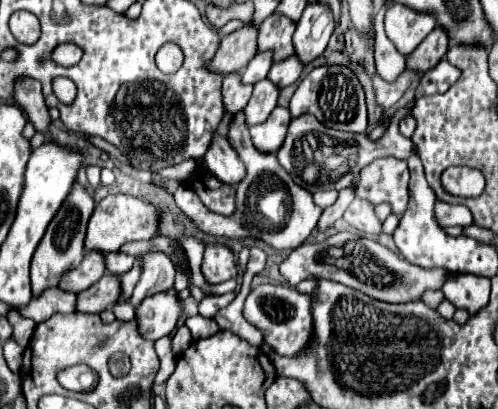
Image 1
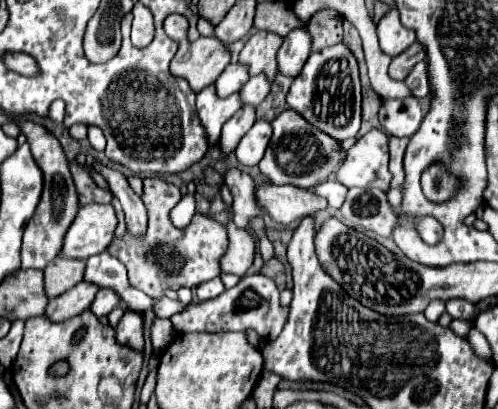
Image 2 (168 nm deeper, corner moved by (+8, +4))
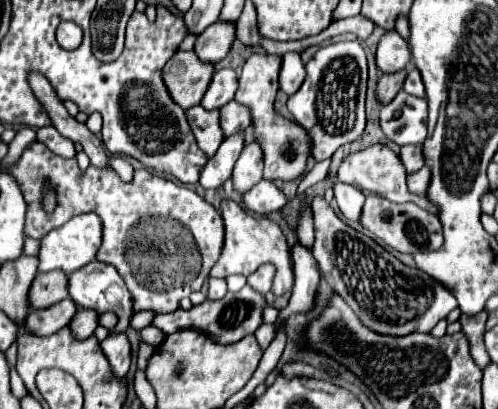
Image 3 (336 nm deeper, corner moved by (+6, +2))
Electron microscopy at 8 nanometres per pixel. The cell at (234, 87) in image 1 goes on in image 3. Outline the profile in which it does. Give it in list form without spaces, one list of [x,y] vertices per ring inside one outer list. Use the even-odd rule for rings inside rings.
[[[192,106],[190,110],[186,110],[186,118],[196,144],[202,148],[202,152],[206,152],[208,158],[212,158],[224,140],[222,128],[218,126],[218,110],[208,112],[202,106]]]

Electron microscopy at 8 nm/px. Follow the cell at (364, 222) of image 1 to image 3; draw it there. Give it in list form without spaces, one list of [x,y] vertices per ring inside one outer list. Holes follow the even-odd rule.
[[[368,196],[362,212],[360,224],[368,228],[372,234],[376,234],[380,240],[384,240],[390,248],[404,252],[404,254],[416,254],[416,252],[430,252],[438,250],[442,246],[442,224],[438,216],[418,208],[416,204],[394,204],[386,198]]]

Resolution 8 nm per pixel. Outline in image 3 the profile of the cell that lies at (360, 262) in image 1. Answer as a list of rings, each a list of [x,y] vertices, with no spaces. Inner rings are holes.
[[[316,196],[312,200],[316,242],[312,254],[318,260],[322,276],[328,278],[332,290],[358,314],[364,326],[376,334],[406,336],[412,332],[430,332],[450,310],[458,306],[454,296],[418,268],[408,268],[380,244],[352,226],[344,224],[332,206]]]

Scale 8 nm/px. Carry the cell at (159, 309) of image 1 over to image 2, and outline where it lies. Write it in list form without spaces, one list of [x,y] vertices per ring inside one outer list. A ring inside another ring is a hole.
[[[126,310],[120,324],[116,326],[116,338],[124,346],[142,350],[144,348],[144,314]]]

